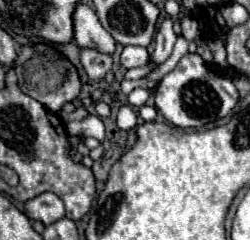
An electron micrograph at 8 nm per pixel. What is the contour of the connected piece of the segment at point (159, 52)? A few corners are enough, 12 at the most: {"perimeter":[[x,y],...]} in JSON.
{"perimeter":[[164,20],[156,38],[152,64],[164,64],[174,48],[172,20]]}

